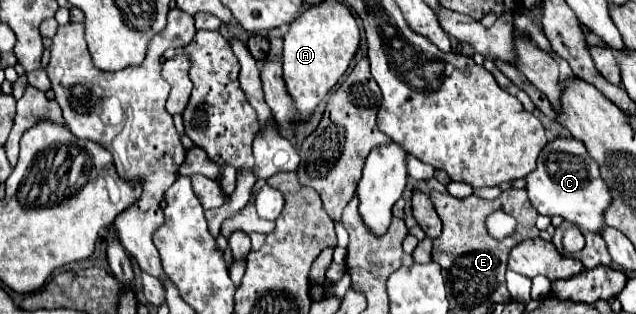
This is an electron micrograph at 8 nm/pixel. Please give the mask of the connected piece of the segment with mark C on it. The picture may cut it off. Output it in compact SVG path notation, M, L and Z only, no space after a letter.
M556 137L546 143L538 155L538 167L526 177L526 191L530 203L540 215L560 215L580 229L596 233L600 233L600 225L604 225L602 213L608 201L612 201L608 187L598 173L598 165L592 161L592 157L588 157L584 145L574 137Z

